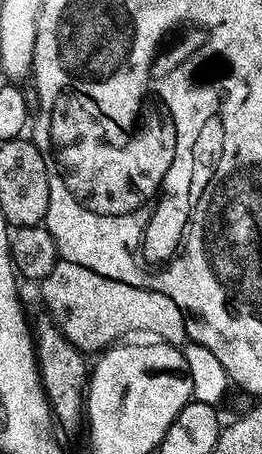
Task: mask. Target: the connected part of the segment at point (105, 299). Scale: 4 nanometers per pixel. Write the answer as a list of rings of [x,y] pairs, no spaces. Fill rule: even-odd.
[[[63,260],[57,261],[56,267],[42,279],[39,286],[52,321],[60,327],[65,340],[85,355],[99,355],[109,346],[119,343],[123,334],[136,334],[139,330],[172,346],[185,345],[185,311],[180,310],[170,296],[162,296],[162,292],[134,288],[134,284],[122,284],[122,280],[98,276],[98,272],[82,268],[82,264]]]

